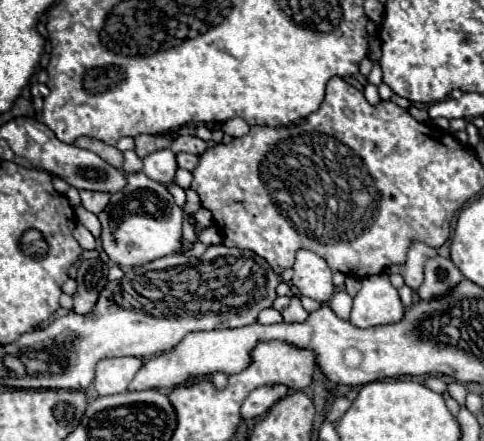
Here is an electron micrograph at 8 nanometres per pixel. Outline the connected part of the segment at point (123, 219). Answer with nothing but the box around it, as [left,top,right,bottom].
[98,172,182,266]

